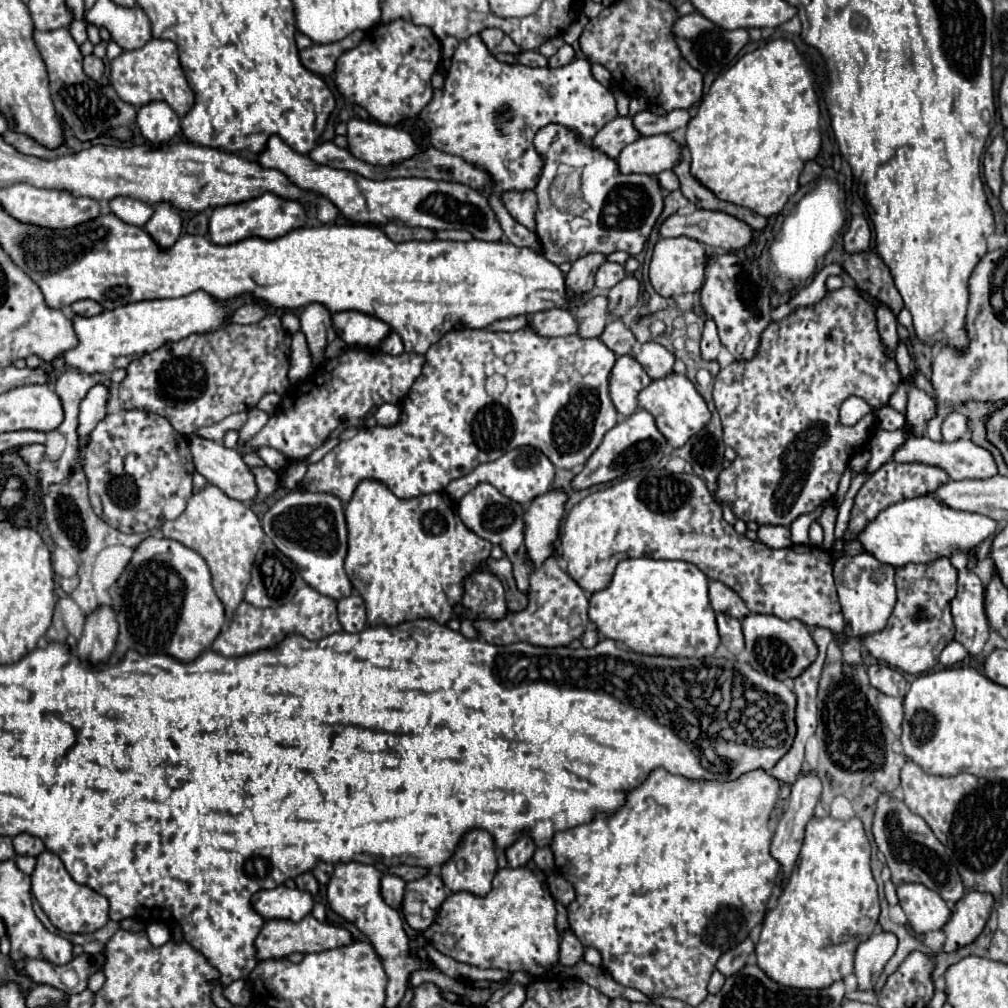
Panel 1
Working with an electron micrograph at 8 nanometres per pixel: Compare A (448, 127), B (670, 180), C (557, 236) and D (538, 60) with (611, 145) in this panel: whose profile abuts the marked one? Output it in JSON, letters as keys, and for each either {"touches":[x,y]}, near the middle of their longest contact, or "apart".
{"A":{"touches":[603,126]},"B":"apart","C":{"touches":[602,150]},"D":"apart"}

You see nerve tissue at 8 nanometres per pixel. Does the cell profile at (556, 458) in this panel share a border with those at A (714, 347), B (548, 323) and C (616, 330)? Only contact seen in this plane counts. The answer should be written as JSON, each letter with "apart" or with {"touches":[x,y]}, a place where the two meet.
{"A":"apart","B":{"touches":[548,335]},"C":{"touches":[607,346]}}

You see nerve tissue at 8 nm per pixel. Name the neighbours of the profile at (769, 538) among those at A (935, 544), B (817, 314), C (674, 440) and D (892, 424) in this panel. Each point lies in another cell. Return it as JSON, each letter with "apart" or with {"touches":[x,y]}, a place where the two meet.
{"A":"apart","B":{"touches":[775,524]},"C":"apart","D":"apart"}

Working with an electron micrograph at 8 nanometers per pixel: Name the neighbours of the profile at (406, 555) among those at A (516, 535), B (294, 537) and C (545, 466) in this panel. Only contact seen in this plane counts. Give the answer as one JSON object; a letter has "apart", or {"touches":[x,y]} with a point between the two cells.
{"A":{"touches":[469,528]},"B":{"touches":[347,550]},"C":{"touches":[450,497]}}

